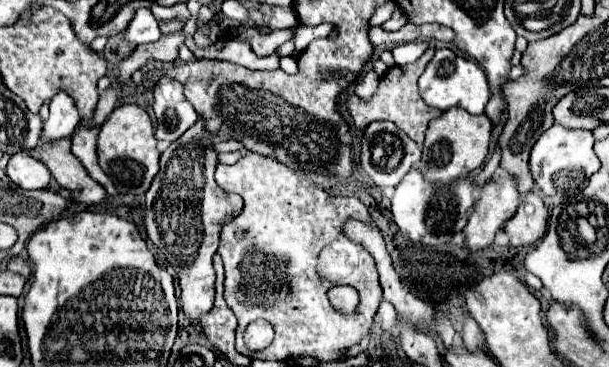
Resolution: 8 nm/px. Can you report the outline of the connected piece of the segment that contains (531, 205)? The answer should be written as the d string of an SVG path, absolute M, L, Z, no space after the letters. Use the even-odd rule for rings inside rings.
M533 188L523 198L521 204L509 222L505 222L503 230L511 238L511 246L527 246L537 242L547 228L547 208L543 204L541 194Z

